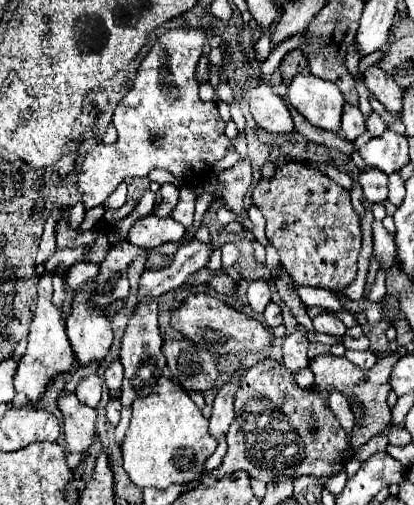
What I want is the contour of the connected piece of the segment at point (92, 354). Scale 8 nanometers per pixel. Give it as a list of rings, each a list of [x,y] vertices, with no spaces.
[[[93,279],[83,283],[73,297],[73,305],[71,305],[71,315],[67,317],[67,333],[69,333],[69,341],[75,353],[75,359],[81,365],[89,365],[91,361],[103,361],[109,353],[111,341],[113,341],[113,329],[111,329],[111,319],[107,315],[107,309],[97,305],[95,299],[99,299],[101,295],[107,295],[105,289],[101,289],[101,285]]]

